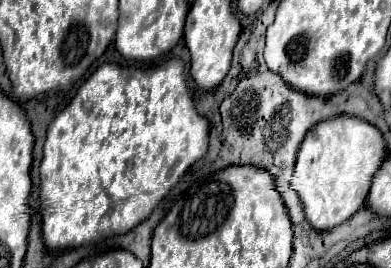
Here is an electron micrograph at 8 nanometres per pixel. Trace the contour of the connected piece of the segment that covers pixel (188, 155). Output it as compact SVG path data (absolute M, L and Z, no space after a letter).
M169 59L145 71L103 63L47 129L39 195L45 245L49 249L73 249L131 231L151 215L185 171L207 153L207 145L209 121L195 109L181 59Z

